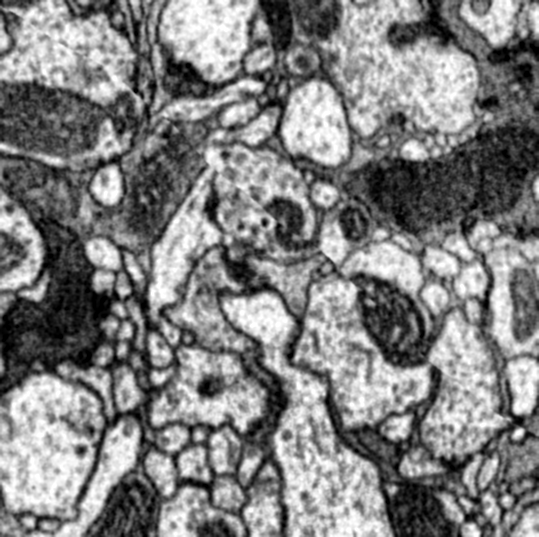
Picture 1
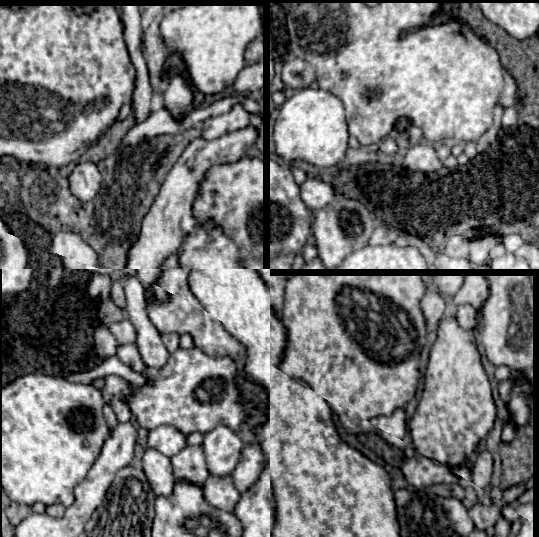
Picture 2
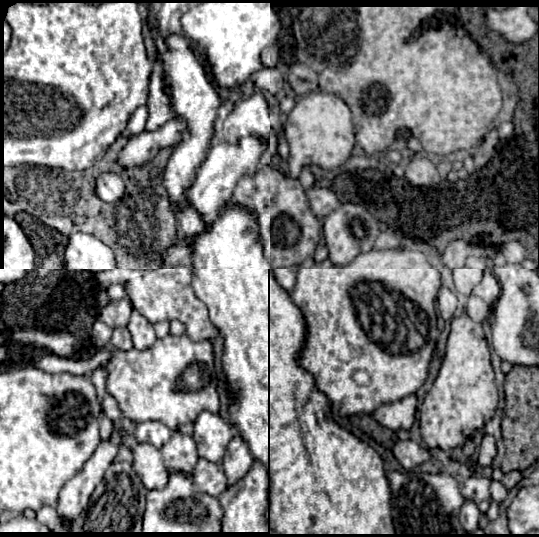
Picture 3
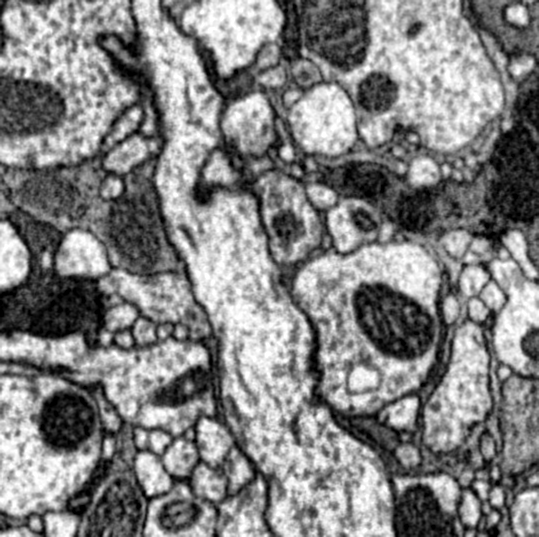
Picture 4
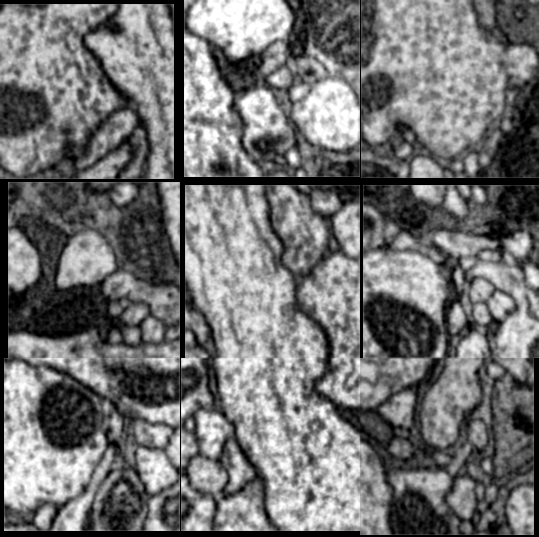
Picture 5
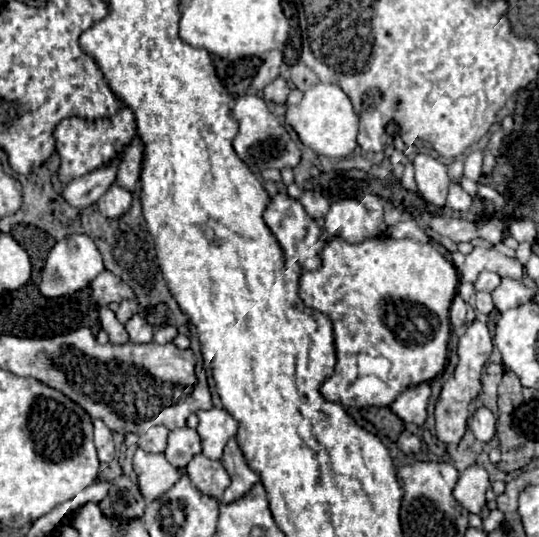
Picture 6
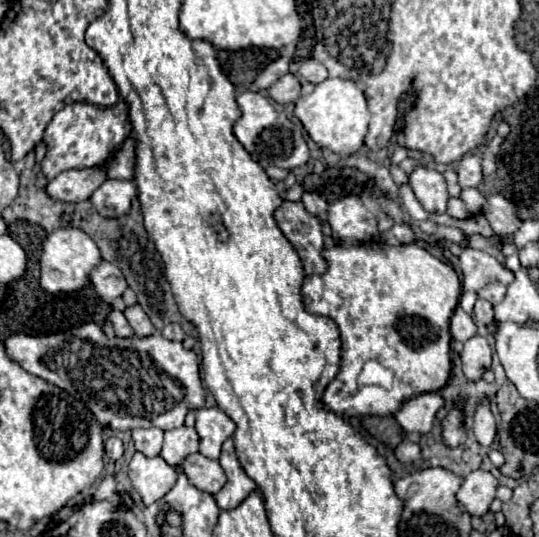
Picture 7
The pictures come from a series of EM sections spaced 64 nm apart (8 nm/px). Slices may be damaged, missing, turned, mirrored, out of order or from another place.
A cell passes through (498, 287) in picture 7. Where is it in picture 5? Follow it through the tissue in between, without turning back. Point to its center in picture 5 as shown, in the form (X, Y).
(480, 290)

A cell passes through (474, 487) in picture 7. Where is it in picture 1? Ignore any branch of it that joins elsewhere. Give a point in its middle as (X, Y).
(471, 535)

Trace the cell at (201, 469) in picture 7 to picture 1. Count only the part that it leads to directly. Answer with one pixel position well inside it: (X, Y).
(226, 493)

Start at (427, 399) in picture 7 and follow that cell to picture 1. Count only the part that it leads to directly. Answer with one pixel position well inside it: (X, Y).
(397, 429)

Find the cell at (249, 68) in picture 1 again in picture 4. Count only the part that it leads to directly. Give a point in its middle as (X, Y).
(275, 79)

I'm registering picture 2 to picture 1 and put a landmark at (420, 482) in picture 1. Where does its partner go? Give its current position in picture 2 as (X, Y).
(427, 490)

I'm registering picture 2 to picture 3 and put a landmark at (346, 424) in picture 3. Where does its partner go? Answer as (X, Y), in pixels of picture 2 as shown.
(355, 439)

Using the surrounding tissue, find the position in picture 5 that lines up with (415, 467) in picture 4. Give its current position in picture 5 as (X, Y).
(410, 464)

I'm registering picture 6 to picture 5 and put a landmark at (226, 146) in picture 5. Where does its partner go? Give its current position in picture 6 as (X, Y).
(218, 154)

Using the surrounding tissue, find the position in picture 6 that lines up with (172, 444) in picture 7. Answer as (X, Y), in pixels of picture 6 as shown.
(174, 443)

